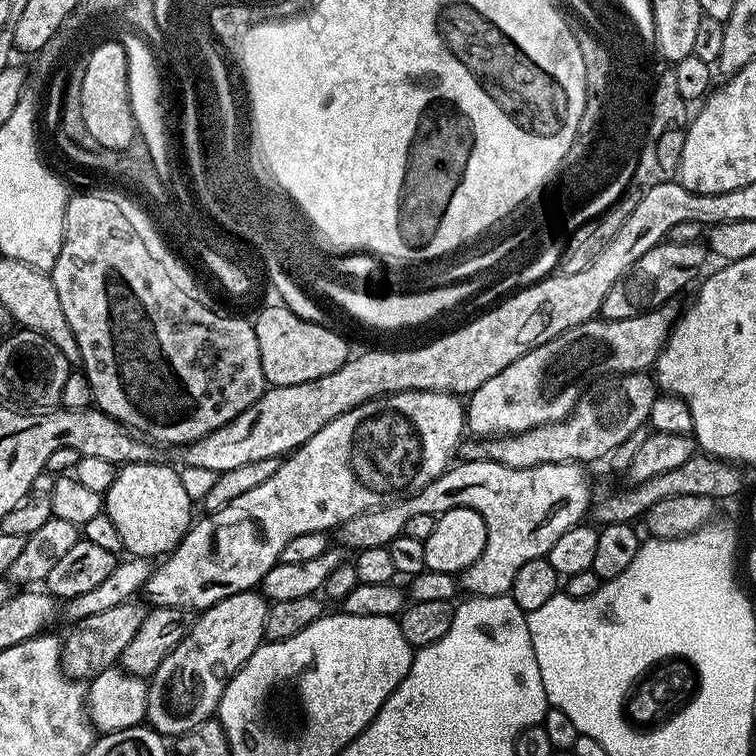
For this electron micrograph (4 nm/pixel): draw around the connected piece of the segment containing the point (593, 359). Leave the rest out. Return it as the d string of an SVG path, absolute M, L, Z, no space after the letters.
M665 306L656 309L655 312L642 314L638 318L622 318L621 320L593 318L558 334L550 342L522 354L522 358L510 362L506 370L494 374L490 382L482 382L482 386L478 386L478 390L474 390L467 397L467 431L473 432L476 435L473 437L476 438L495 438L516 436L519 432L525 432L543 424L558 424L571 416L572 411L576 408L576 401L581 399L582 392L580 392L579 384L594 379L596 372L600 376L612 378L617 374L643 372L651 369L668 340L669 332L672 331L674 315L672 316L670 309L671 307Z

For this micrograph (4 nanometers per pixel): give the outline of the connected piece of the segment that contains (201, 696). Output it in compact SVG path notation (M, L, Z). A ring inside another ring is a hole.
M249 590L203 609L193 619L190 634L186 634L182 642L178 642L178 646L174 646L174 650L170 650L166 658L162 658L162 666L158 666L158 670L150 677L146 720L153 732L158 732L165 738L179 738L217 715L226 686L232 681L236 671L248 661L250 654L254 654L254 650L265 643L264 627L268 606L269 601L259 591Z

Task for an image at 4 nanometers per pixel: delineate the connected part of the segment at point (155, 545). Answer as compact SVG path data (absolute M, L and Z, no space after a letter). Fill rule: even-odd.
M125 464L119 469L114 482L109 486L108 491L103 493L103 511L107 512L110 522L118 530L122 538L124 552L128 556L146 556L149 558L163 558L180 545L180 540L188 533L188 529L194 523L192 508L194 502L190 494L182 487L182 478L179 471L168 464Z

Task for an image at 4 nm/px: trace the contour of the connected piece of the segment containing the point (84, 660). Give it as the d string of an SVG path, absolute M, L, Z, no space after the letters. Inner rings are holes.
M135 599L125 604L113 606L110 610L102 610L102 614L90 614L90 618L79 621L78 626L62 640L62 659L64 671L74 680L91 681L102 670L113 667L119 661L122 650L126 650L130 638L138 634L138 626L142 626L146 615L143 603L136 604ZM144 607L144 608L143 608Z

